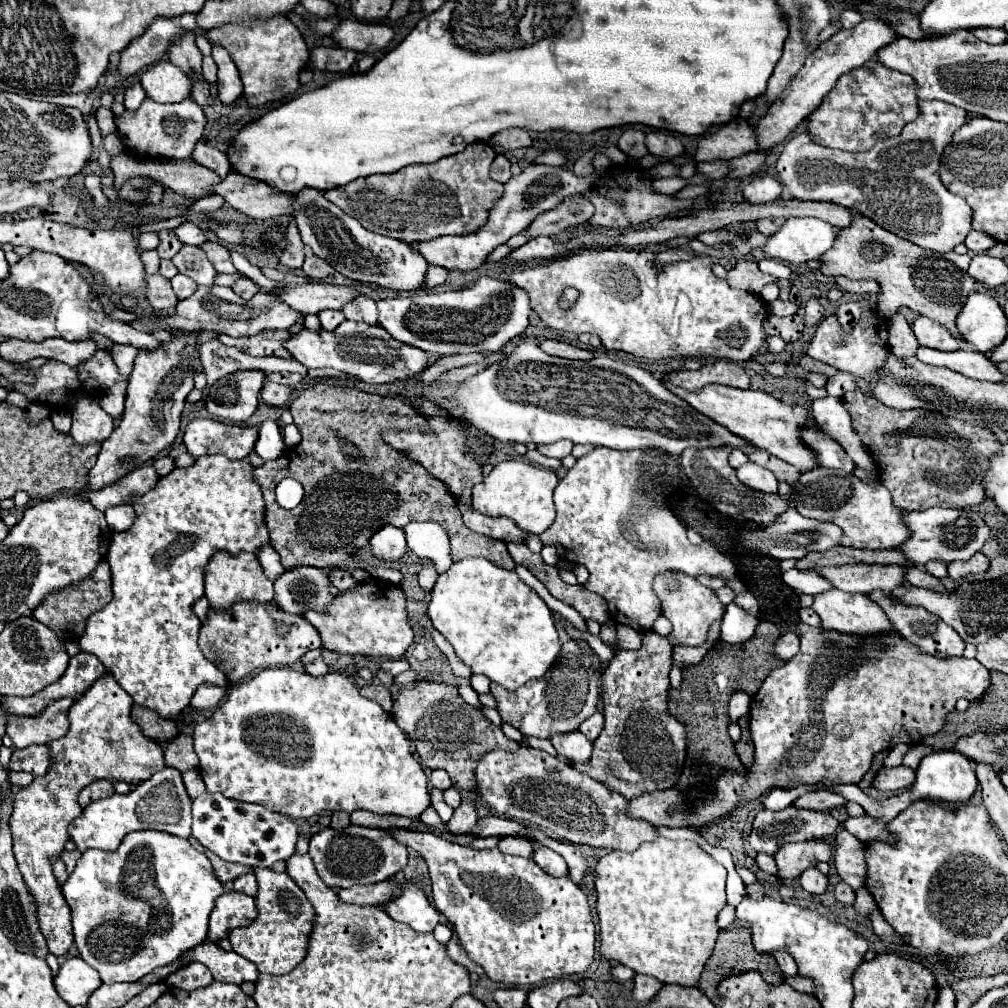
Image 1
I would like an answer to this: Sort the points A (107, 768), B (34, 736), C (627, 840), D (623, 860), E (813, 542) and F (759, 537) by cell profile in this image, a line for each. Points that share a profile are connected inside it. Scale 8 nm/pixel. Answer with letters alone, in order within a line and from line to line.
A
B
C
D
E F

